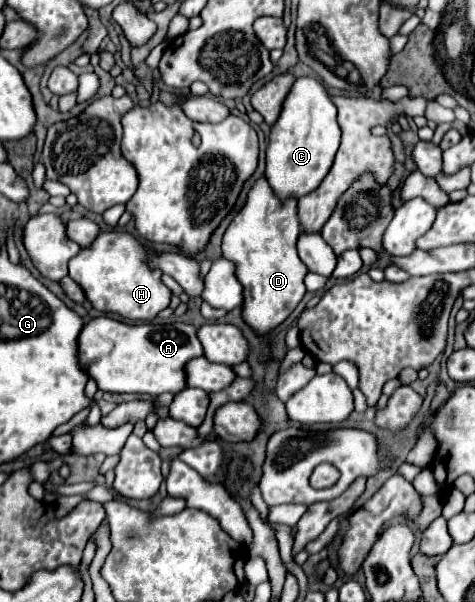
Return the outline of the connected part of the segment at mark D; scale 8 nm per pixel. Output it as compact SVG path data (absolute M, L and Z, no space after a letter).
M261 177L249 191L245 207L231 221L231 225L223 237L223 257L229 259L231 263L235 263L235 277L239 279L239 283L243 285L243 291L245 291L243 311L241 311L243 321L261 337L269 335L275 327L279 327L305 295L303 277L309 273L309 269L303 265L301 259L297 259L297 249L295 249L297 237L299 237L299 219L297 219L295 199L279 201L275 197L275 193L271 191L269 183L265 181L265 177Z

